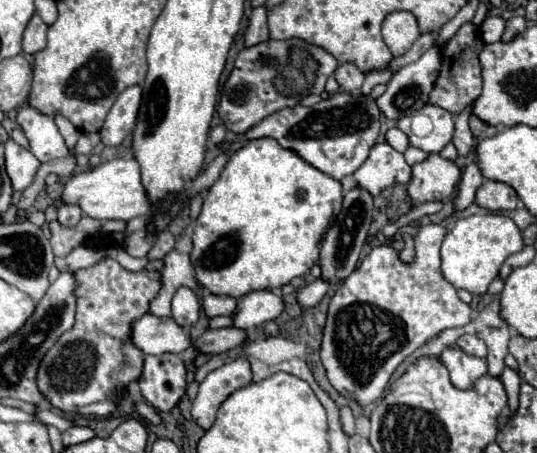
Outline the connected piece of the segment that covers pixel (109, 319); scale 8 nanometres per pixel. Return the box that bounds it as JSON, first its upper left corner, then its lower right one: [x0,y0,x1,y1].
[38,258,160,416]

